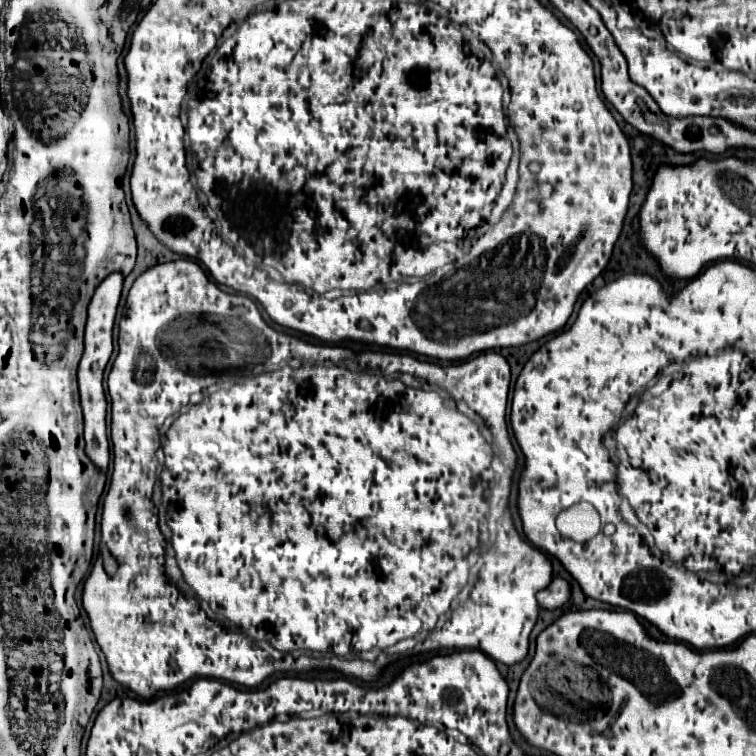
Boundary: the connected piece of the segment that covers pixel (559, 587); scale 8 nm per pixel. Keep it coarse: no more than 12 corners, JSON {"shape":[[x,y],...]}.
{"shape":[[554,578],[540,592],[542,608],[554,610],[570,600],[570,582]]}

